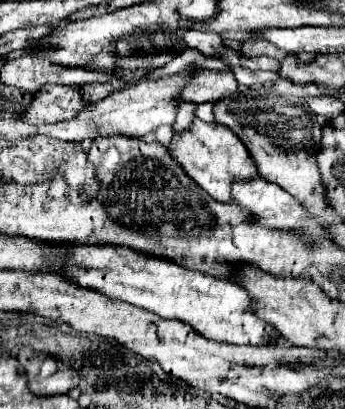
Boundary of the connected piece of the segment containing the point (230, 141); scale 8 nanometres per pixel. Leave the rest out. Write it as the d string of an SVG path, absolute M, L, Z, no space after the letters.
M193 119L191 127L181 133L173 133L169 153L171 157L185 169L185 173L205 189L217 201L231 201L231 183L233 181L247 181L257 175L253 159L245 145L235 137L235 133L219 123L205 123L201 119Z

